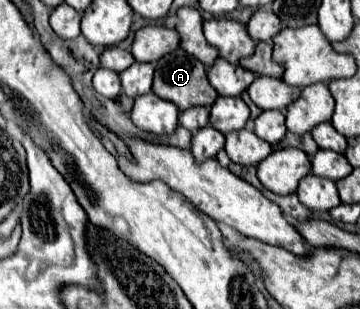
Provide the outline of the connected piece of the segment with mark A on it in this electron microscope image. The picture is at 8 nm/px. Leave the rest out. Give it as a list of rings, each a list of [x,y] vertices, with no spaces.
[[[174,49],[172,53],[168,53],[166,57],[162,57],[156,65],[156,73],[154,73],[154,85],[152,85],[152,91],[166,99],[166,101],[172,101],[180,107],[180,111],[192,107],[192,105],[204,105],[204,107],[210,107],[218,93],[212,89],[212,85],[208,83],[206,79],[206,67],[192,55],[188,55],[184,49]]]

